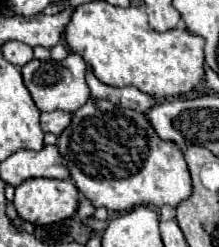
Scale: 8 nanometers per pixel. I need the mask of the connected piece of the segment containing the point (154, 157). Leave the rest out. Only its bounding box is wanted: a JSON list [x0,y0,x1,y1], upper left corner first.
[58,97,190,211]

